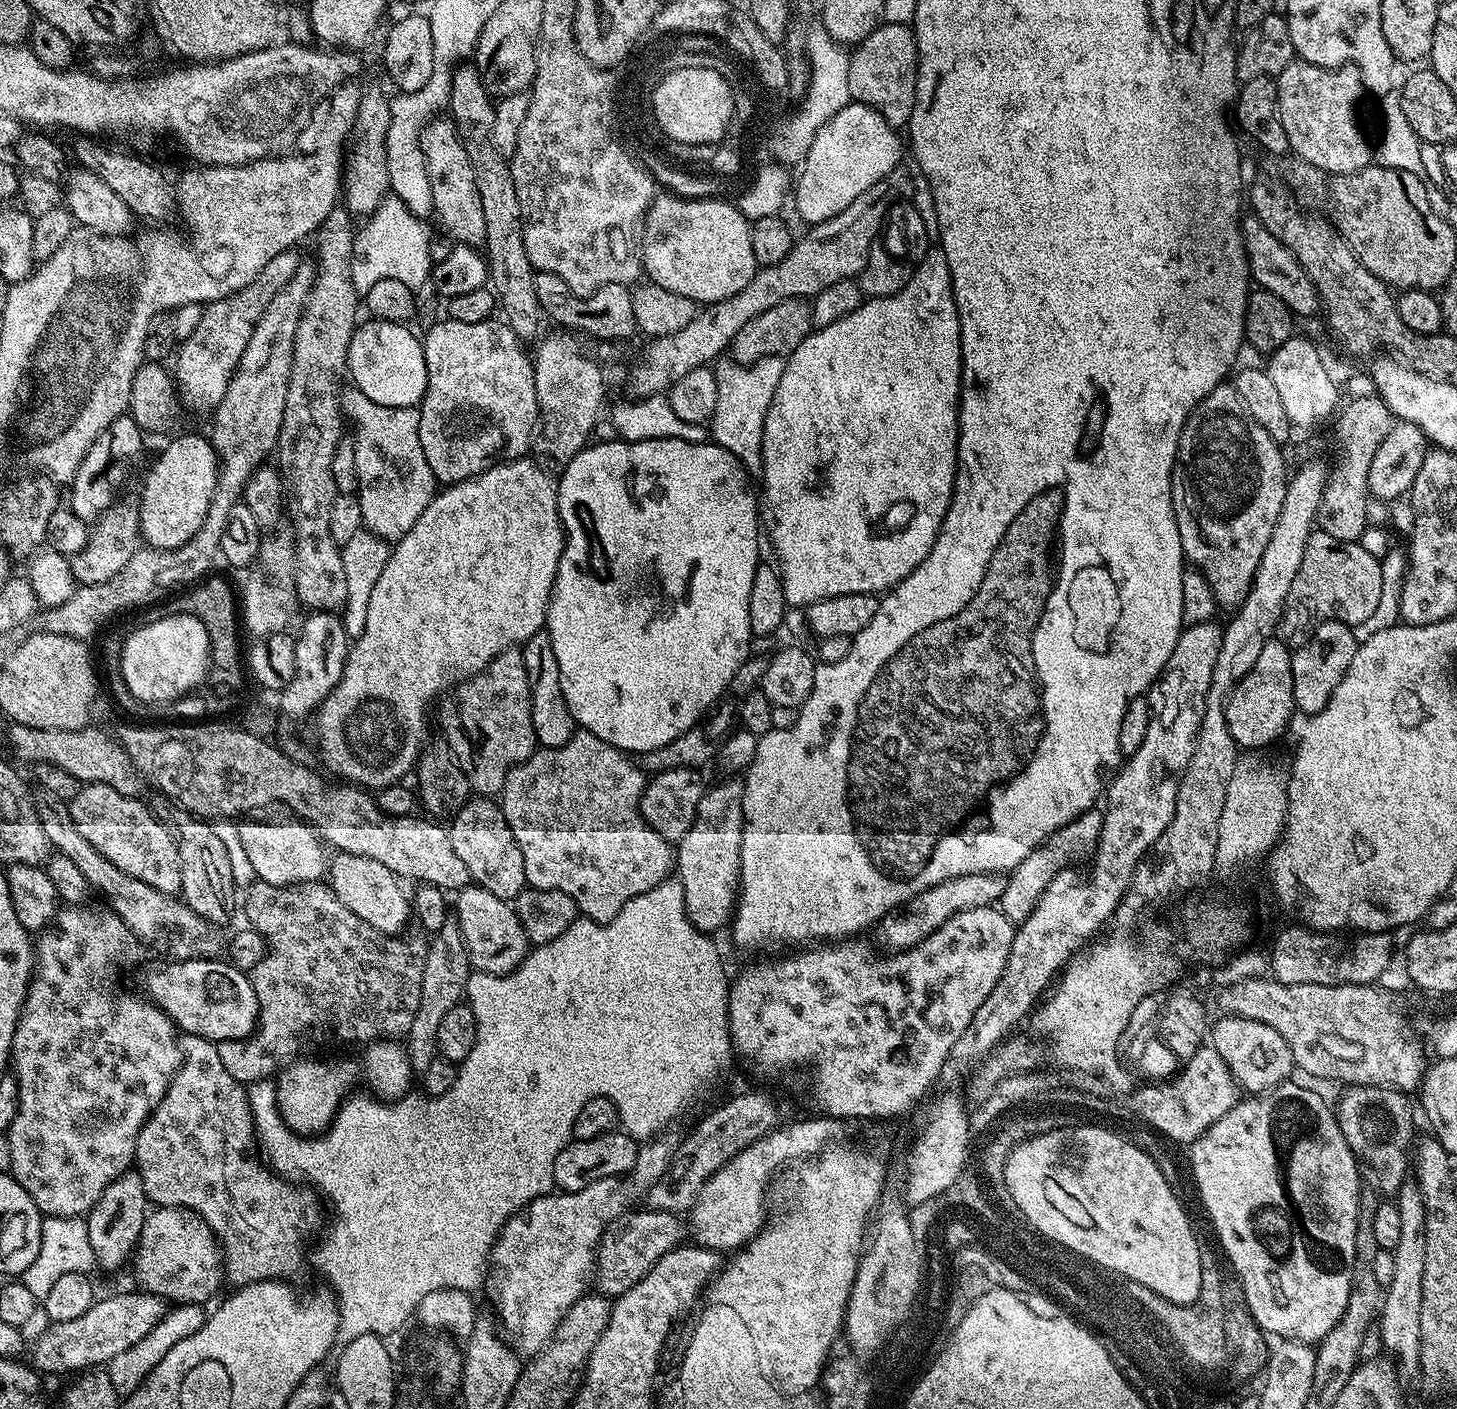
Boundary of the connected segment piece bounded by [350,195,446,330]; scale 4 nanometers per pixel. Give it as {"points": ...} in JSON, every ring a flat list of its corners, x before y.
{"points":[[389,195,372,211,371,216,361,223,364,224,361,228,359,225,352,241,350,274,354,282,354,290,358,294,368,292,370,286,374,286,374,282,382,282,382,278,395,278,398,282,416,290,415,317,417,322,419,321,421,327,419,329,427,330,438,320,445,319,446,308,443,297,437,294,436,287,430,281,434,267,428,253,432,236,427,226,408,208,411,207,405,201]]}

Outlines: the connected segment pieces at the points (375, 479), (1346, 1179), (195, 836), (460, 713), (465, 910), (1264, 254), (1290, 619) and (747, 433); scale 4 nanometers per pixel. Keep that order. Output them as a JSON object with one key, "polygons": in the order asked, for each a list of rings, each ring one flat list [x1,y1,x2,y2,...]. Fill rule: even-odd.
{"polygons":[[[355,390,345,391,342,396,342,412,345,417,352,419,356,427,356,469,358,470,358,495,364,528,387,542,400,540,418,522,422,510,430,506,433,496,438,491,436,475,430,470,430,462,426,462,426,454,420,441,420,414,416,408,387,408,378,406,378,402,370,402,366,394]],[[1285,1082,1268,1092,1237,1099,1233,1108,1222,1114,1222,1118,1218,1118,1214,1126,1210,1126,1197,1140,1192,1141,1192,1176,1196,1179,1197,1190,1200,1191,1199,1203,1209,1211,1215,1235,1220,1235,1219,1247,1226,1254,1230,1254,1230,1262,1234,1264,1234,1269,1238,1270,1241,1282,1244,1283,1245,1300,1254,1322,1268,1336,1319,1342,1326,1334,1330,1334,1330,1330,1334,1330,1338,1318,1342,1318,1342,1310,1346,1310,1346,1298,1350,1298,1350,1274,1354,1270,1354,1234,1358,1226,1362,1185,1360,1172,1356,1169,1358,1157,1350,1150,1336,1121,1335,1111,1314,1089,1292,1083]],[[159,794,153,797,153,800,150,800,152,814,163,824,178,850,178,862,182,866,179,895,184,903,190,906,190,910,194,910,194,914,206,918,212,924,224,926,232,916,232,907,235,904,237,907,238,904,238,887,231,873,226,847,222,846,221,839,214,834,207,819,193,816,179,804]],[[523,651,498,654,483,672,465,679,455,692,456,701,444,708,447,751,466,774,473,793,484,798,495,797,504,788,510,769,530,758,538,748]],[[472,882,468,887,459,889,456,896,456,913,454,919,460,928,460,933,464,939,464,945,468,951,468,963,476,972,485,972,495,976,507,976,525,960,530,951,528,935,518,918,515,907,509,901,498,898,490,894,490,890,480,887,479,884]],[[1248,214,1242,220,1242,235,1244,238,1244,252,1248,255,1248,270,1253,281,1256,280,1263,291,1274,294,1286,302,1286,306,1297,317,1308,316,1312,311,1321,307,1320,295,1316,293,1314,282,1306,274,1294,254,1255,215]],[[1313,530,1306,542,1306,554,1302,558,1302,566,1298,566,1298,574,1286,598,1278,638,1287,644,1289,649,1295,650,1303,646,1311,638,1313,630,1327,620,1337,620,1349,626,1366,623,1379,610,1380,603,1384,600,1384,568,1380,564,1383,564,1381,557,1362,550,1359,542,1330,538,1330,534]],[[764,356,753,364,737,364,731,358,724,359,714,368,718,382,718,406,714,406,710,421,710,436,714,443,730,450,730,454,734,454,734,458,744,464,749,477,756,478,764,470,764,423,774,394,778,390,778,382,784,373,785,357]]]}

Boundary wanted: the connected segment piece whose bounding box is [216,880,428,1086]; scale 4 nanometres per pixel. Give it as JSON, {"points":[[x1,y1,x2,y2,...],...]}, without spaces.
{"points":[[261,880,249,885,242,896,242,908,244,904,244,916,247,923,258,934,262,934,266,951,263,958,251,965,250,979,254,986,254,994,260,1003,256,1030,245,1040,222,1040,216,1044,218,1058,222,1058,222,1066,226,1066,230,1078,234,1078,239,1084,251,1086,259,1084,261,1080,275,1077,289,1062,303,1057,311,1048,320,1048,323,1044,364,1044,371,1046,378,1040,396,1040,407,1037,410,1030,410,1022,414,1022,414,1013,418,1010,418,998,422,998,422,970,424,969,424,955,428,949,425,937,412,936,409,940,400,940,399,935,388,936,384,932,374,930,370,922,362,922,358,914,350,914,342,902,332,893,331,887,324,882,310,884,292,884,289,888,279,888,273,884,267,884]]}

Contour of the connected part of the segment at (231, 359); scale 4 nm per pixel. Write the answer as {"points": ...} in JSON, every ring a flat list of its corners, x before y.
{"points":[[289,250,277,254,262,266,262,274,254,278,242,290,230,294,221,300,213,300,205,307,202,322,190,338,186,338,179,345,180,353,176,356,176,370,174,368,175,388,179,395,179,403,186,409,193,408,196,412,211,413,222,402,228,384,232,380,232,373,240,365,242,354,246,350,246,342,250,342,252,325,262,318,262,310,270,306,270,298,290,282,294,270,298,270,301,257,295,256,295,251]]}

